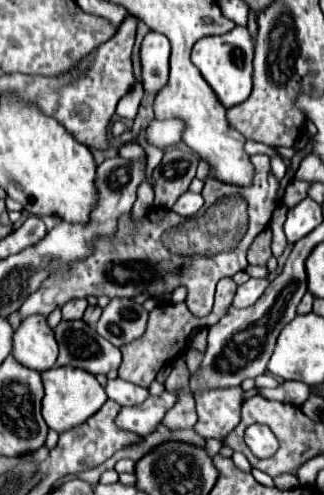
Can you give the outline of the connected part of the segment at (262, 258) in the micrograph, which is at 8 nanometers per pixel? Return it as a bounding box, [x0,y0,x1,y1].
[247,228,271,266]

